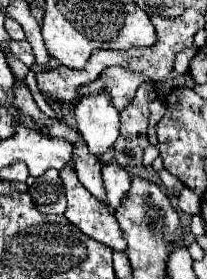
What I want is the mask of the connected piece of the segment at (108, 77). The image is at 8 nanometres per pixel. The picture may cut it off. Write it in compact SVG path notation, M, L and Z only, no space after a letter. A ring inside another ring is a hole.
M115 65L115 67L109 67L107 71L103 71L91 85L83 85L79 89L77 99L85 97L85 95L93 95L97 91L109 89L109 95L111 95L115 109L123 111L129 105L129 101L133 101L137 87L145 81L151 81L151 79L143 73L135 73L131 69Z

